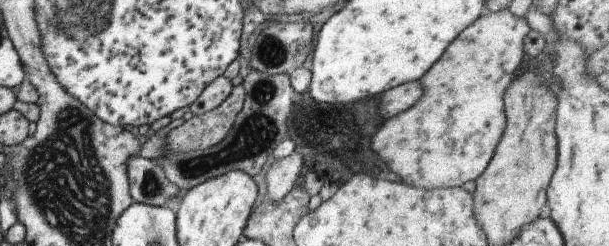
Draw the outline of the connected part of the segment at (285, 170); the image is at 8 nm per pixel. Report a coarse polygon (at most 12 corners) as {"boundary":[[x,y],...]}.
{"boundary":[[301,155],[274,159],[266,198],[279,203],[299,177]]}

